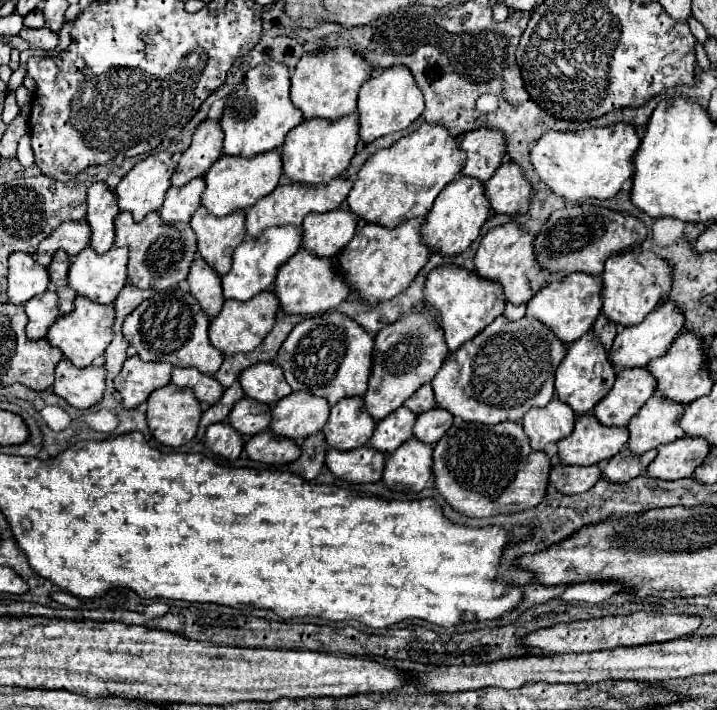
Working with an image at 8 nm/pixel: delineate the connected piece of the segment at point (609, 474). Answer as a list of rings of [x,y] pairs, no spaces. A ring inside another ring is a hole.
[[[623,448],[619,454],[615,454],[607,464],[603,466],[603,476],[611,482],[627,482],[639,474],[643,474],[649,466],[649,462],[655,458],[657,450],[649,450],[641,456],[631,454],[631,450]]]

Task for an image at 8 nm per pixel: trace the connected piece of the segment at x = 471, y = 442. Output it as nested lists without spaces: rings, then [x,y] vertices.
[[[455,420],[453,426],[443,434],[443,438],[433,448],[433,476],[441,496],[465,516],[497,516],[515,510],[525,510],[537,506],[549,486],[551,460],[545,452],[537,452],[529,446],[529,438],[519,422],[499,422],[499,424],[475,424]]]

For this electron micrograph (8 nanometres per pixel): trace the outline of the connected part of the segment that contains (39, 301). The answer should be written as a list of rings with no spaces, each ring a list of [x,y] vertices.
[[[47,290],[47,292],[31,298],[31,302],[25,304],[25,312],[29,316],[27,338],[31,338],[31,340],[45,338],[49,326],[59,318],[59,298],[55,292]]]

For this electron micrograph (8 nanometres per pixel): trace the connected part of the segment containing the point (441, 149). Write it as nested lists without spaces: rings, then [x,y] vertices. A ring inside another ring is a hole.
[[[423,124],[415,132],[399,138],[391,148],[373,154],[363,164],[357,182],[347,196],[347,204],[365,222],[381,226],[397,226],[409,218],[425,216],[437,194],[461,174],[463,162],[465,154],[447,128]]]

